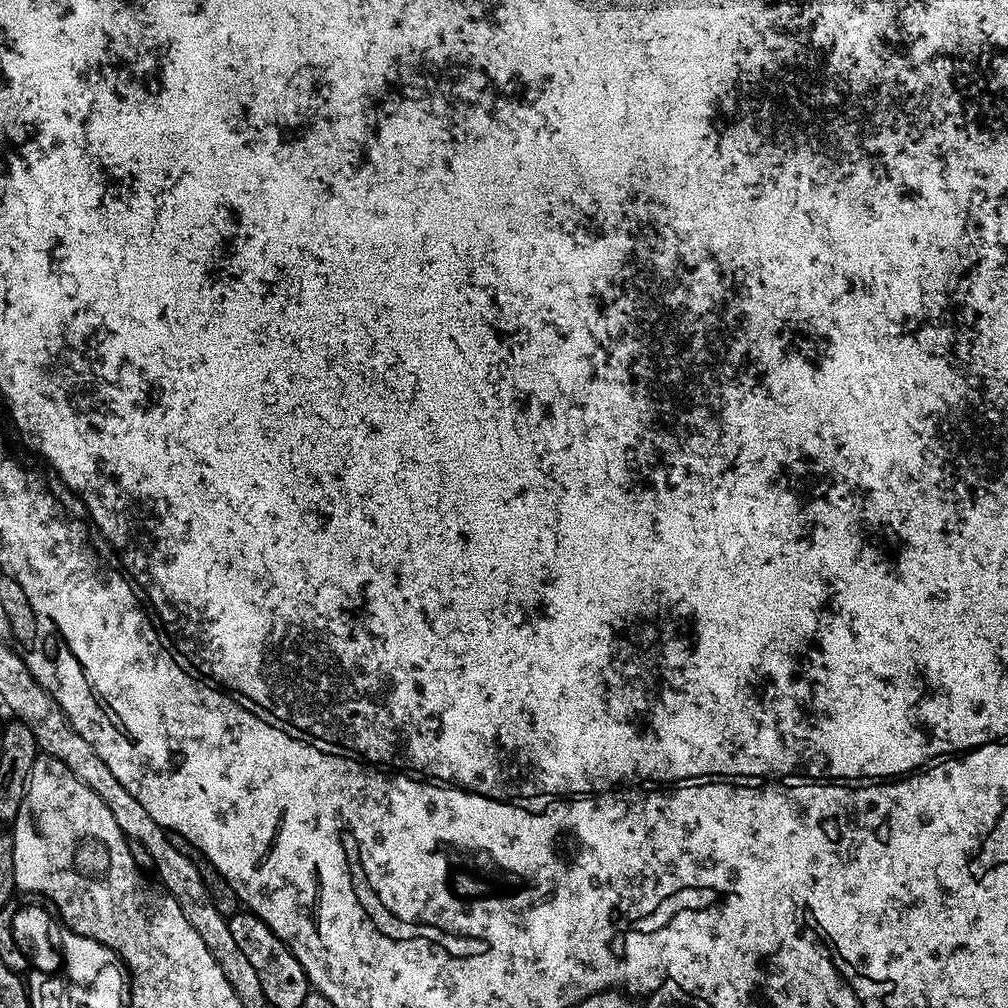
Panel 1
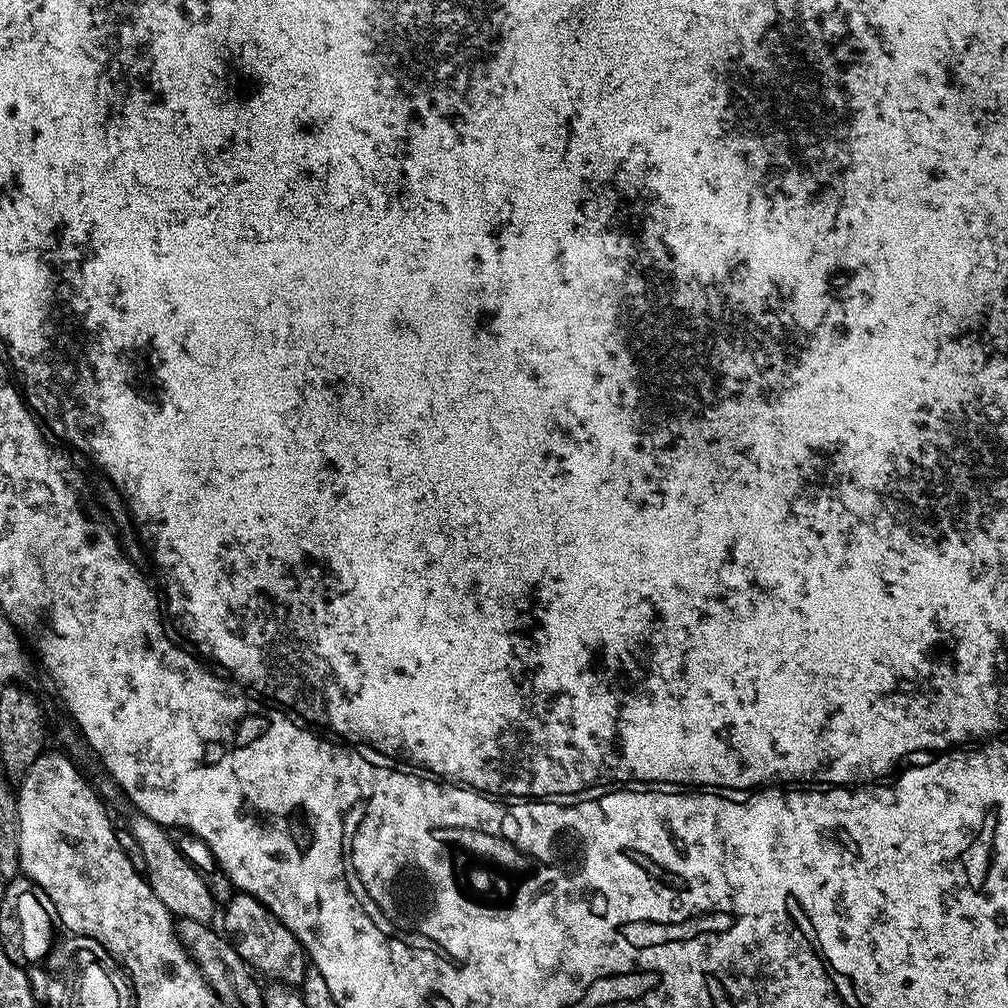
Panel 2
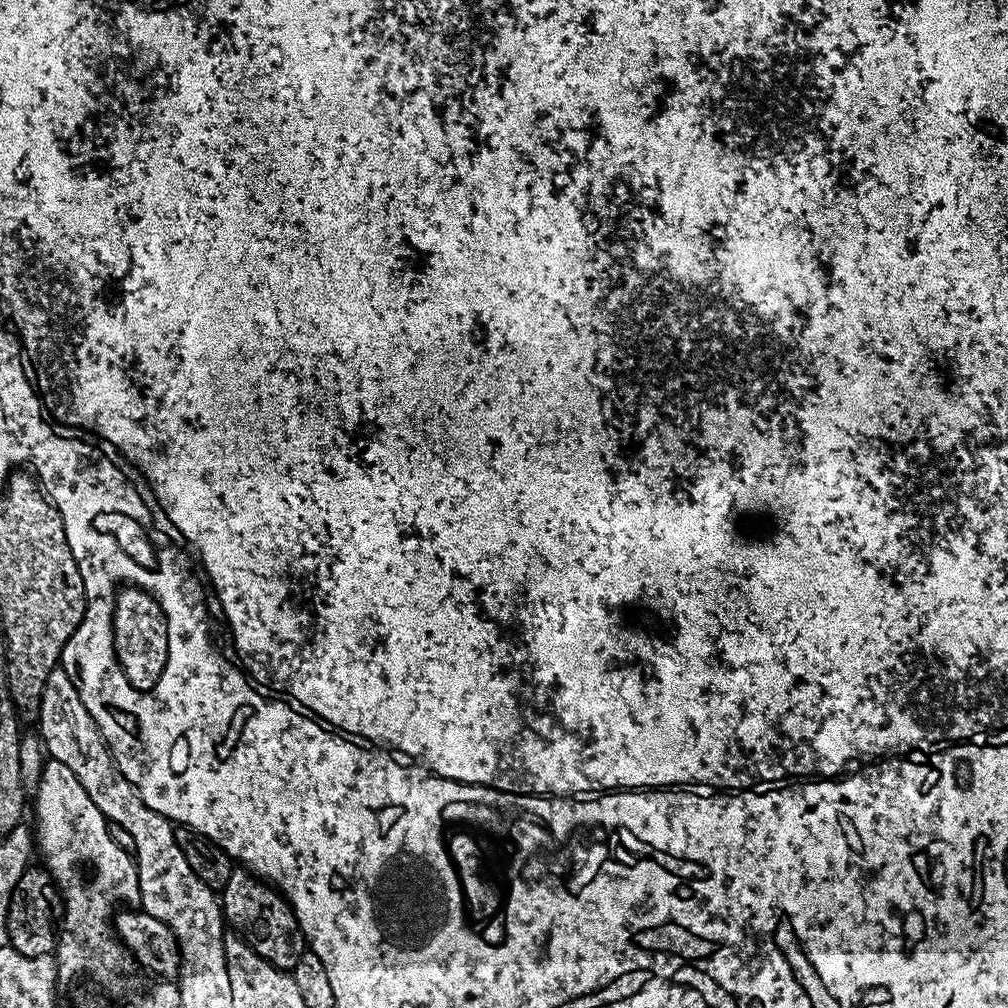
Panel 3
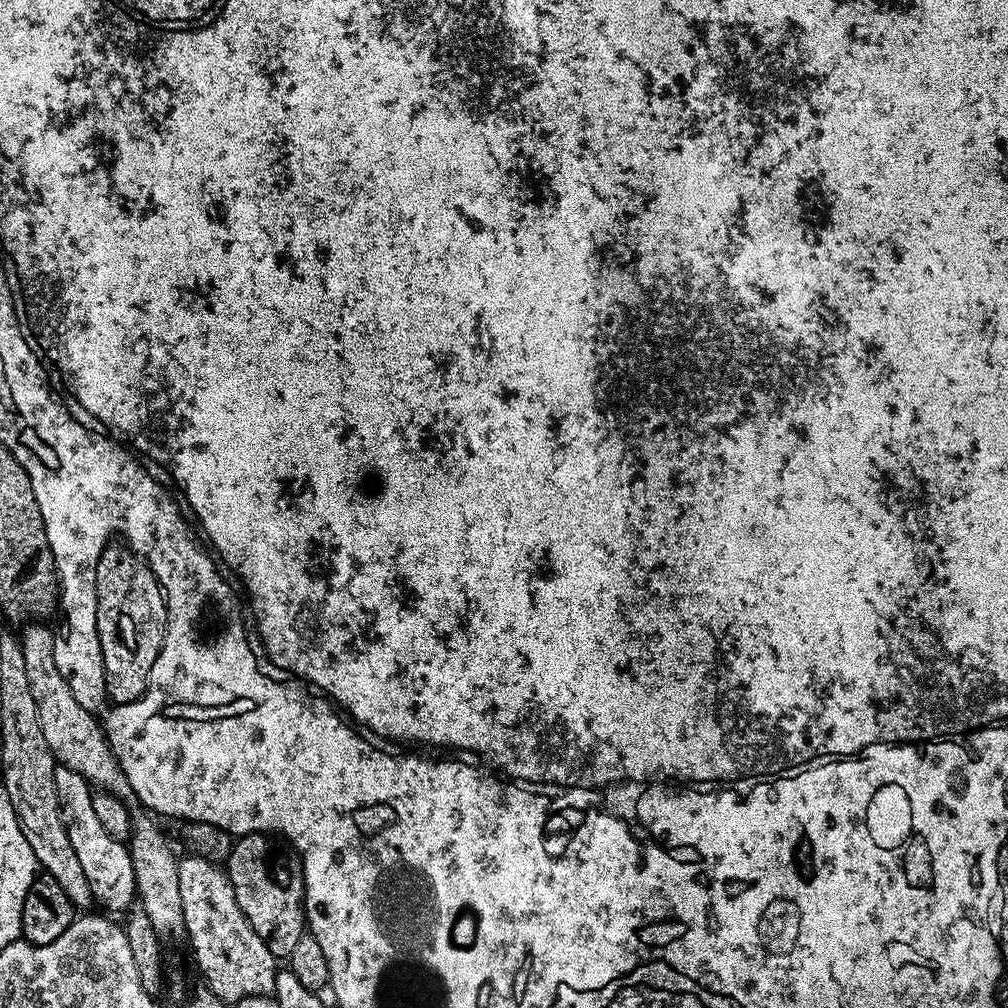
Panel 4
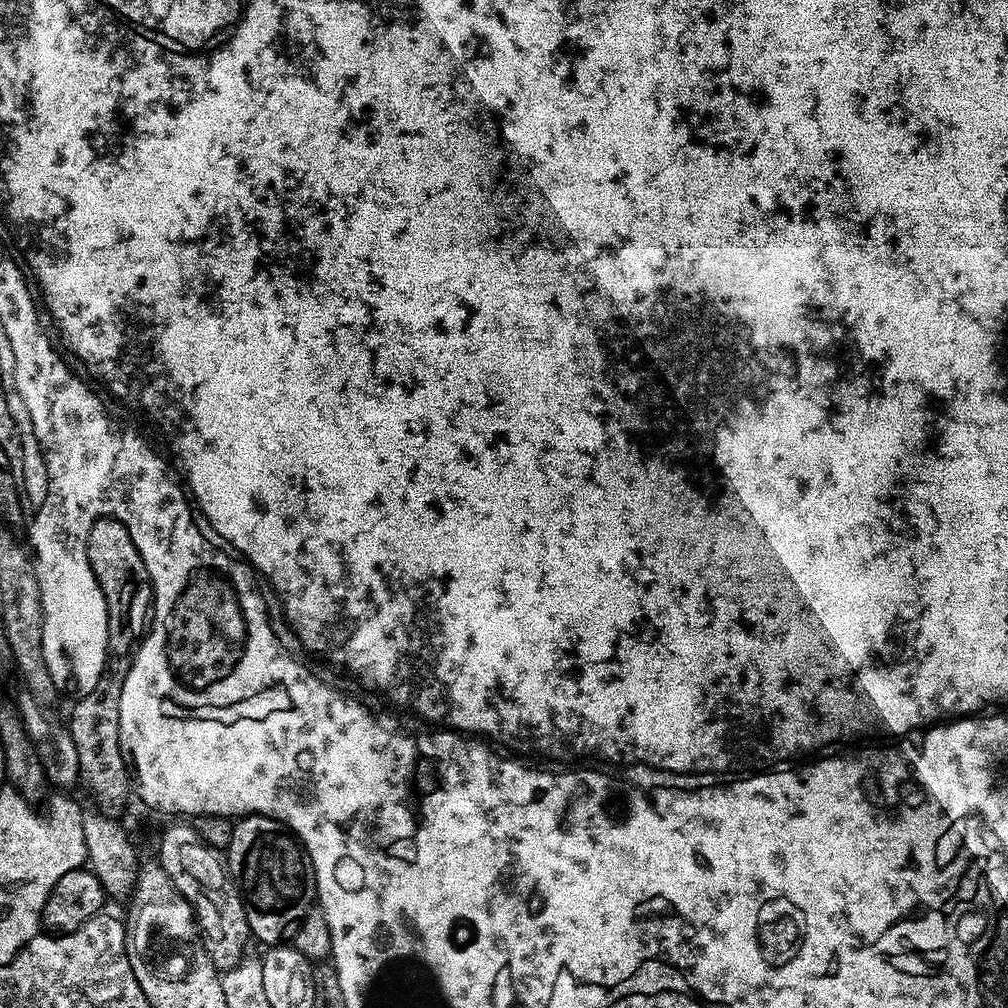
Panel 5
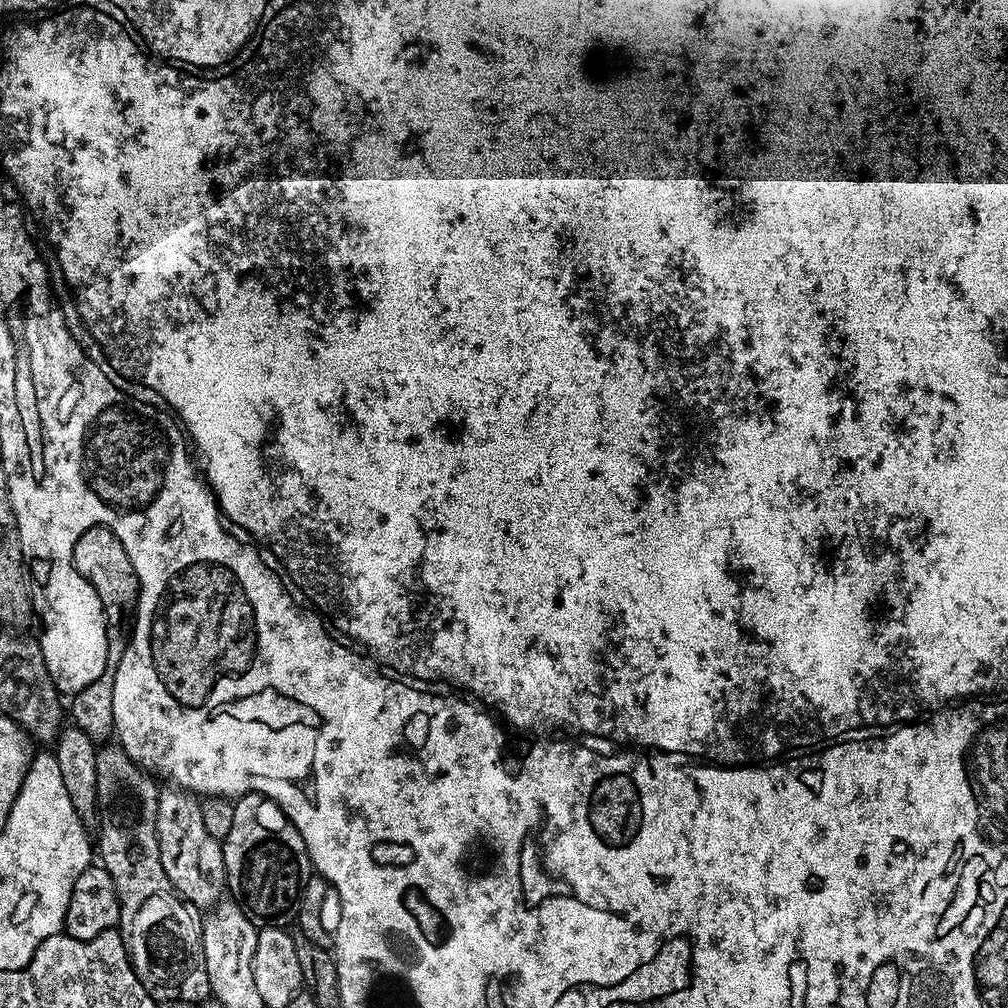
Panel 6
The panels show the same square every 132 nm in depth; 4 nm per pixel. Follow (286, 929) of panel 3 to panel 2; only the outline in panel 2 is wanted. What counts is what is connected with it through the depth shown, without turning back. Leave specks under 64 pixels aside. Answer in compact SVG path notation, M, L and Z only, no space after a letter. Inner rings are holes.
M237 891L229 904L223 905L222 920L223 916L223 935L253 973L269 976L269 981L285 986L298 986L304 981L304 974L310 964L306 959L303 946L298 942L298 938L294 938L294 934L290 934L290 930L286 930L284 923L267 906L258 902L258 898Z

